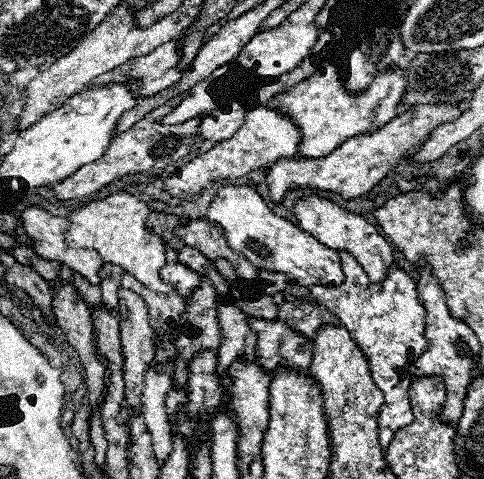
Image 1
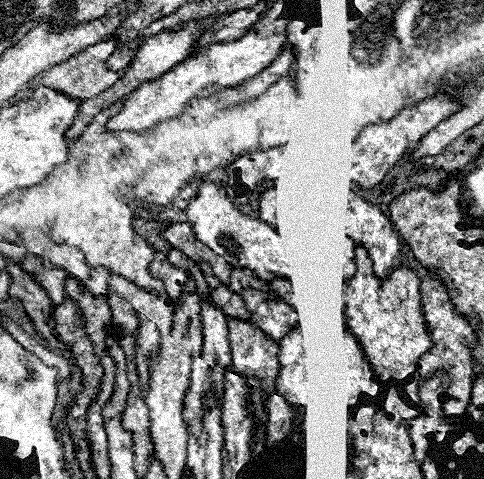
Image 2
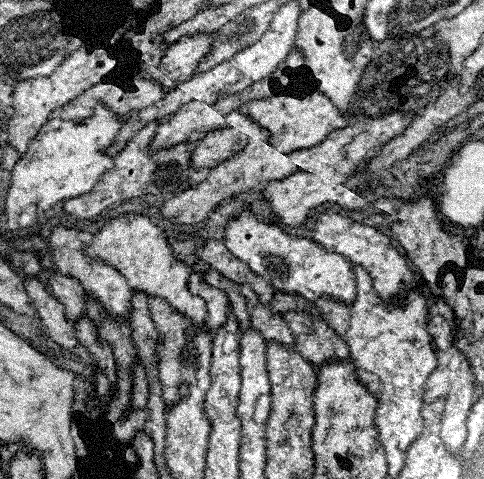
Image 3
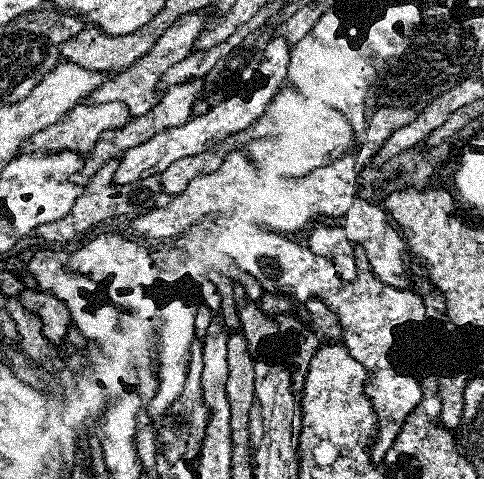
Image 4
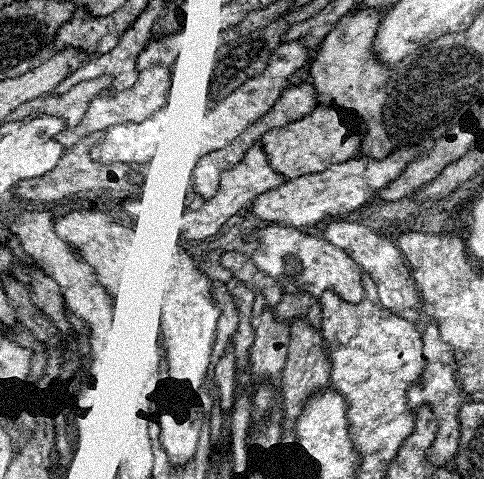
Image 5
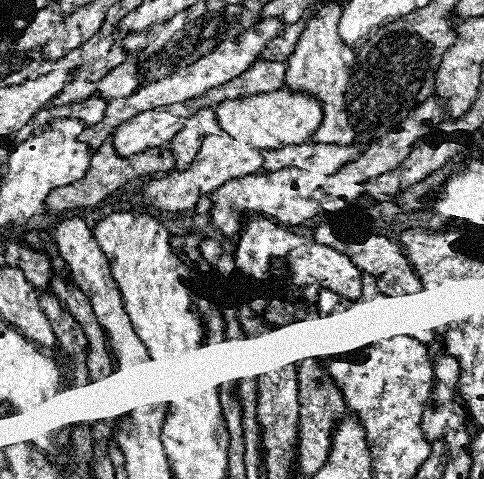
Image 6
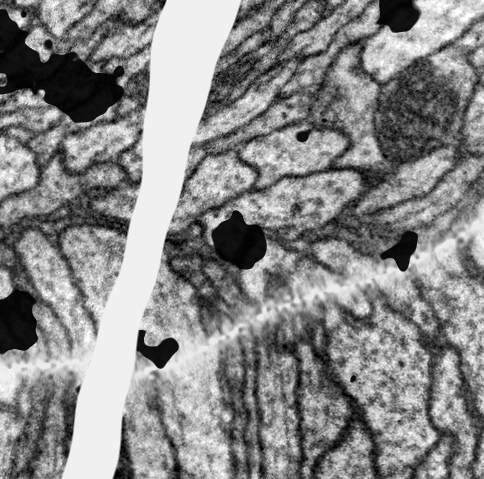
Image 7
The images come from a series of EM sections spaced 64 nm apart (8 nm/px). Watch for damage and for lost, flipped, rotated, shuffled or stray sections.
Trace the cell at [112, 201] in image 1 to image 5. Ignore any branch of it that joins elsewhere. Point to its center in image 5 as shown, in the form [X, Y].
[177, 291]

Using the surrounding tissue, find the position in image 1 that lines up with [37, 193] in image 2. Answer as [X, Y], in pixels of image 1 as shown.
[62, 188]

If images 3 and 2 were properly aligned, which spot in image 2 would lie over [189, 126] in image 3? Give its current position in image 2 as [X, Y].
[132, 118]

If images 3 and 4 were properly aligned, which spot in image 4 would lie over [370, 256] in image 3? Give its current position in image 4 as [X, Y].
[365, 227]

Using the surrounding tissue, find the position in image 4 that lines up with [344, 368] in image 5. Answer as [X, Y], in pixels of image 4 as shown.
[350, 341]

